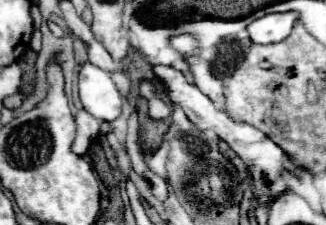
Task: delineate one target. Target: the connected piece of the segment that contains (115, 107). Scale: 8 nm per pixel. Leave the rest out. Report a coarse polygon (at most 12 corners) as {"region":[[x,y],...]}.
{"region":[[86,62],[80,100],[96,120],[112,122],[122,96],[110,72]]}

